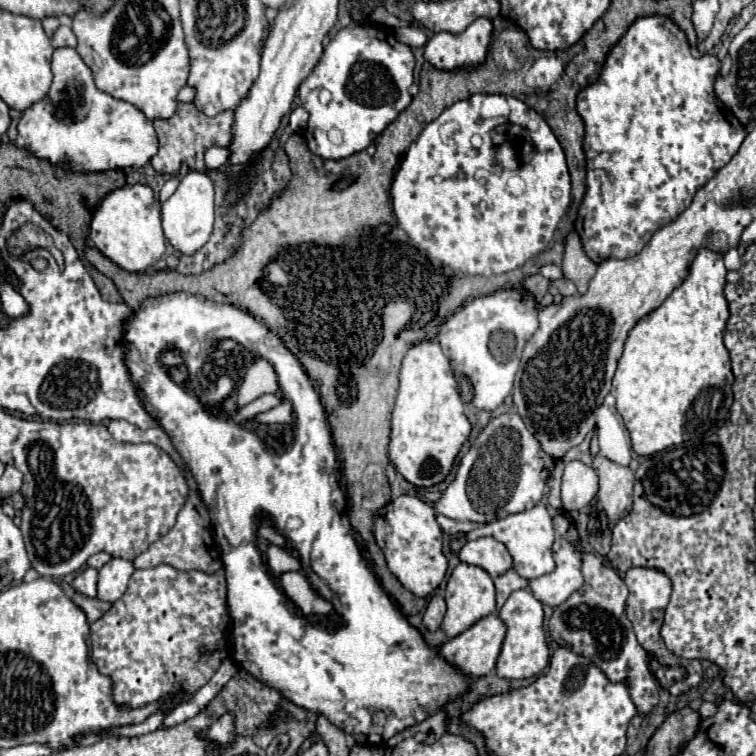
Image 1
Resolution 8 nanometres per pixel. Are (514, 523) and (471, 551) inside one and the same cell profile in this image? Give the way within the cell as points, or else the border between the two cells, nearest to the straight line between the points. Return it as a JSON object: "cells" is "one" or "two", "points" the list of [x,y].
{"cells":"two","points":[[458,553],[459,549],[467,541],[481,537],[492,537],[506,546],[510,556],[512,556],[513,567]]}

